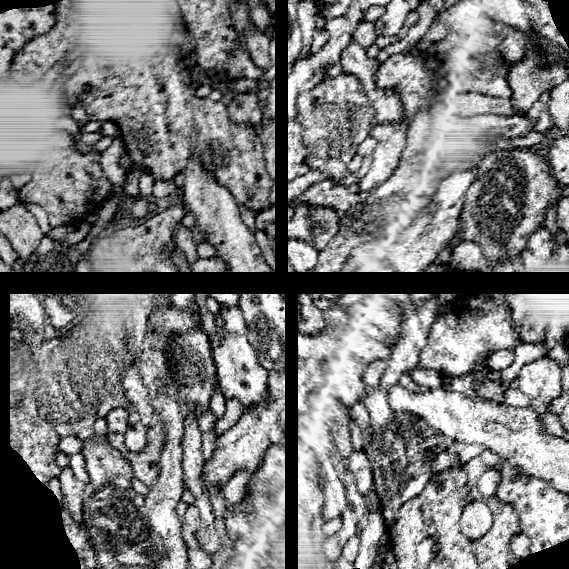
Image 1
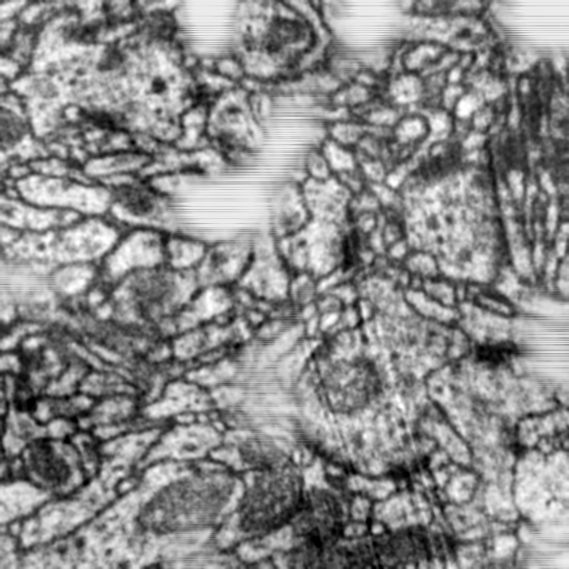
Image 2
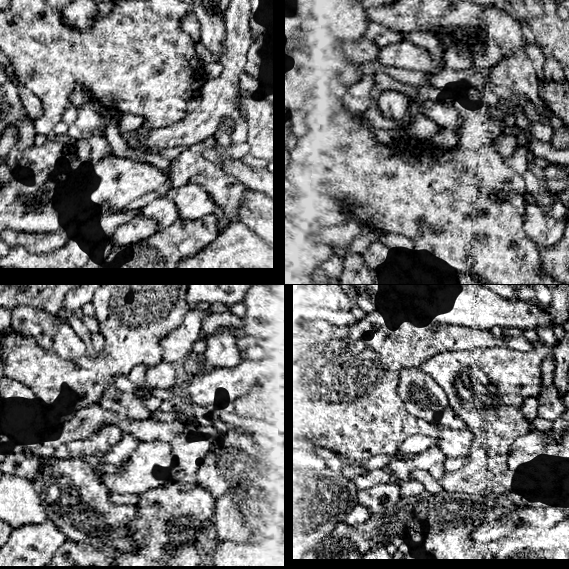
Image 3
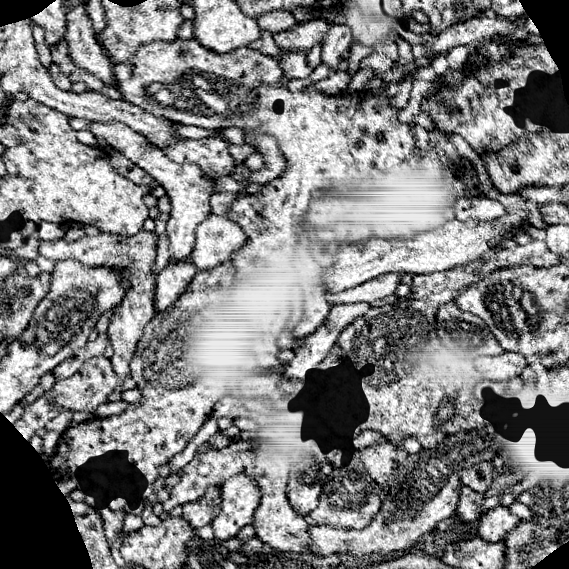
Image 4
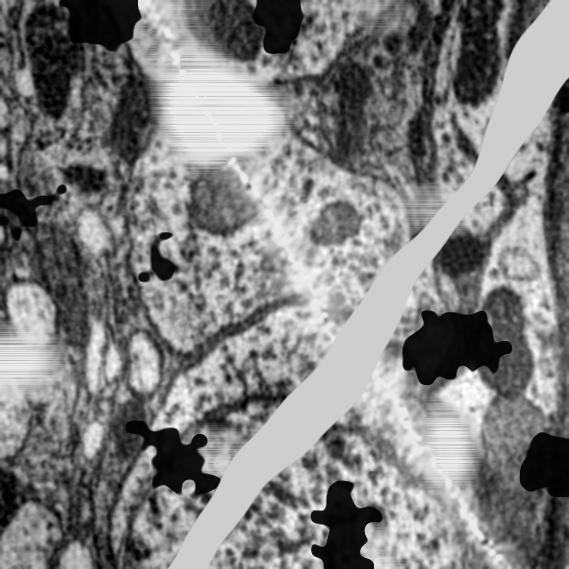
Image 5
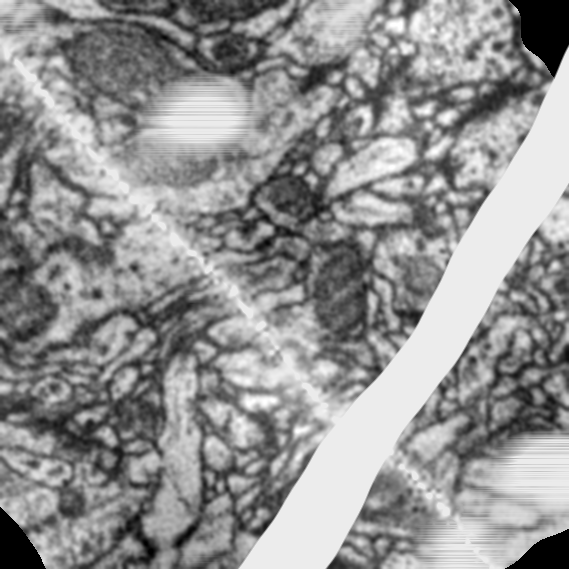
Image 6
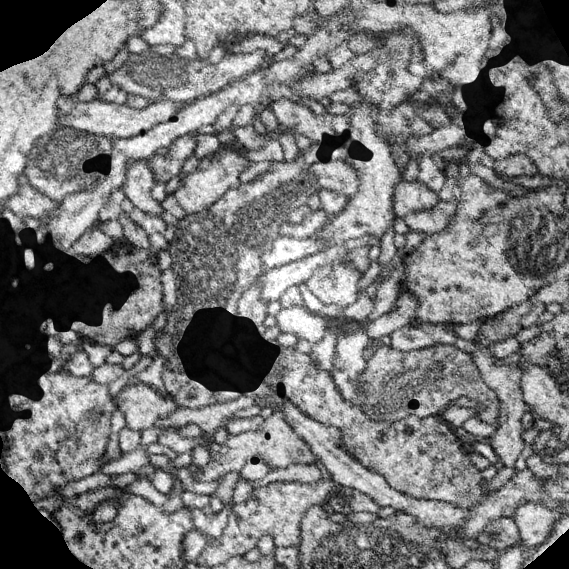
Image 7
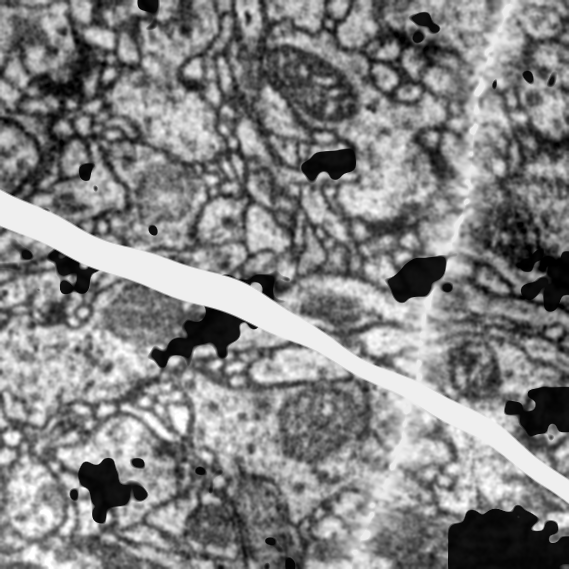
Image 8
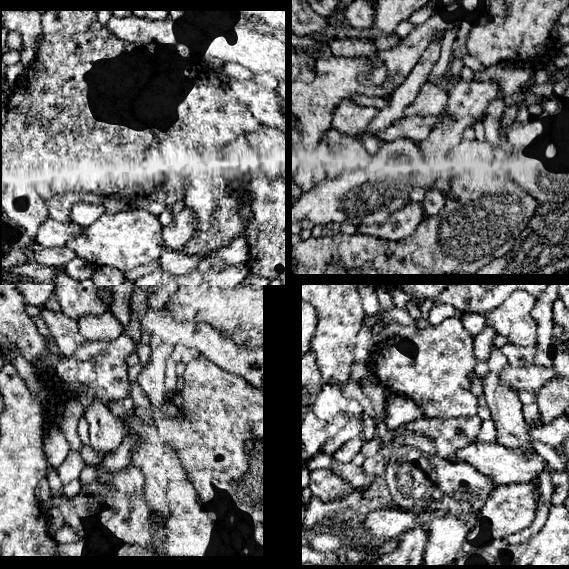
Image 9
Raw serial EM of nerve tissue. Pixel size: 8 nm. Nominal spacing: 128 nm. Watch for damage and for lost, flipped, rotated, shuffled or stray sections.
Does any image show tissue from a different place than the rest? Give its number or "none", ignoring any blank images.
5

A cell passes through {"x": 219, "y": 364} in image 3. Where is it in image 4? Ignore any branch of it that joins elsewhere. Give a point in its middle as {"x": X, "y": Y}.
{"x": 347, "y": 145}

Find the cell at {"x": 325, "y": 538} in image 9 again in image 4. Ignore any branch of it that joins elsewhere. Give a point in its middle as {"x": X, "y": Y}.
{"x": 86, "y": 391}

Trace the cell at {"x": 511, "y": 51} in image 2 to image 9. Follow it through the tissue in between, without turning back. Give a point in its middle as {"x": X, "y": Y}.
{"x": 182, "y": 355}

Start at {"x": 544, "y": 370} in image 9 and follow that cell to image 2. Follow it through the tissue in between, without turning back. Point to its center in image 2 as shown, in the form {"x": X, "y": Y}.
{"x": 230, "y": 114}

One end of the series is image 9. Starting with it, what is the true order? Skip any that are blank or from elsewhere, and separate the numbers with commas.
9, 2, 3, 4, 8, 1, 6, 7

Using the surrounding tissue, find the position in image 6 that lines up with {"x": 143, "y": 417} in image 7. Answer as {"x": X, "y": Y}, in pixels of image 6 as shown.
{"x": 421, "y": 142}

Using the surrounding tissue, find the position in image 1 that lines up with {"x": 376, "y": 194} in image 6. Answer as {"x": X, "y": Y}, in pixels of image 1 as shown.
{"x": 236, "y": 148}

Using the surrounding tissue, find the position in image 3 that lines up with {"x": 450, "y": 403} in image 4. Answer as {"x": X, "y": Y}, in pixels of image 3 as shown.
{"x": 381, "y": 446}

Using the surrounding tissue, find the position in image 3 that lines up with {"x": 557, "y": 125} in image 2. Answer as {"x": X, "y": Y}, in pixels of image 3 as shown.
{"x": 563, "y": 129}

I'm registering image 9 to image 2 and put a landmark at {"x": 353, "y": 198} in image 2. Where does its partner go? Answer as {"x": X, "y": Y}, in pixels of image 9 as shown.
{"x": 36, "y": 474}

